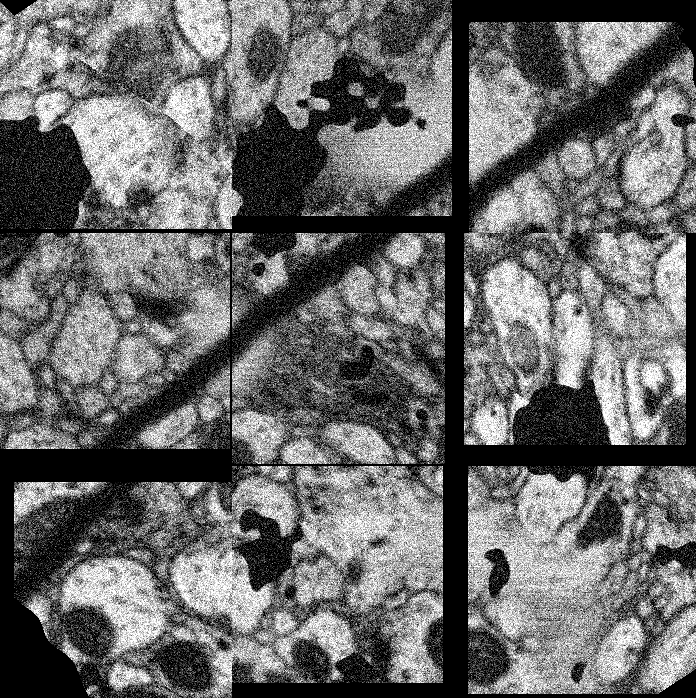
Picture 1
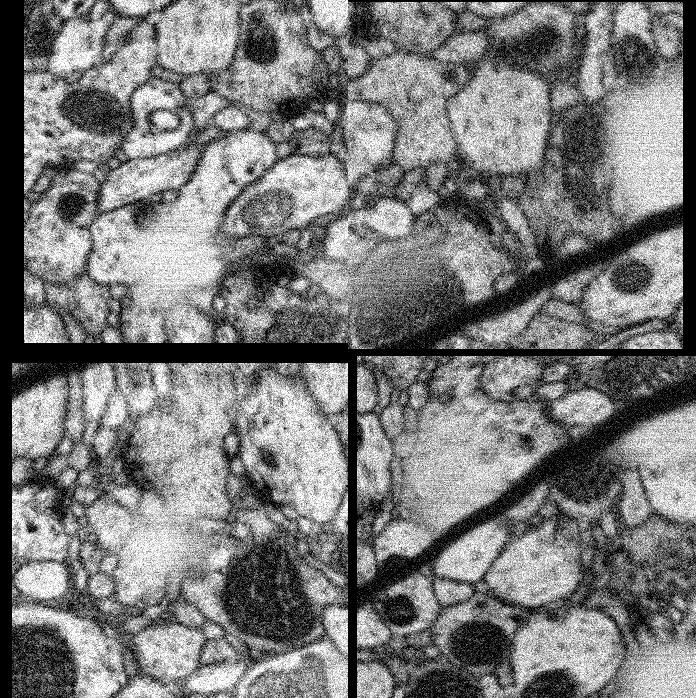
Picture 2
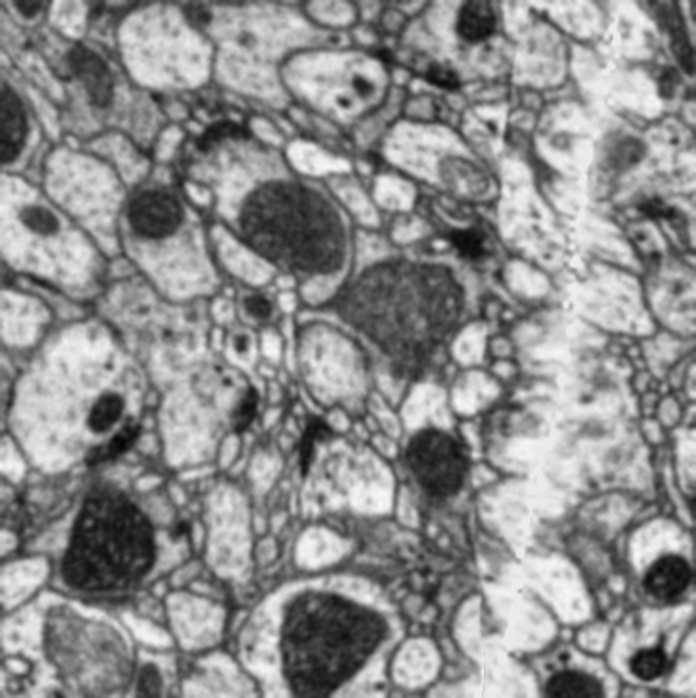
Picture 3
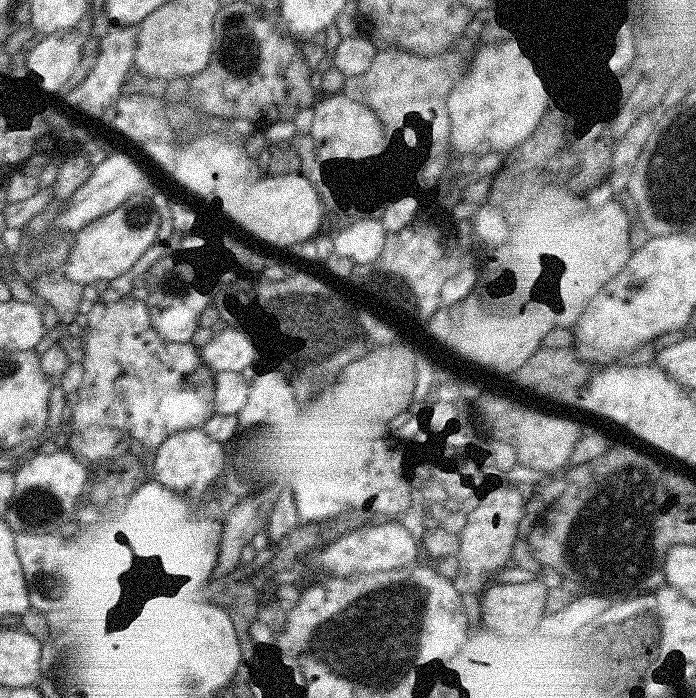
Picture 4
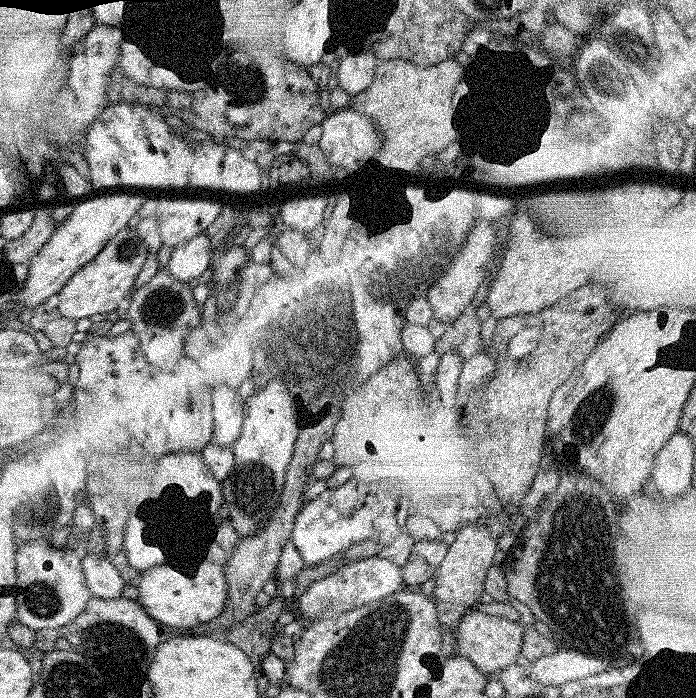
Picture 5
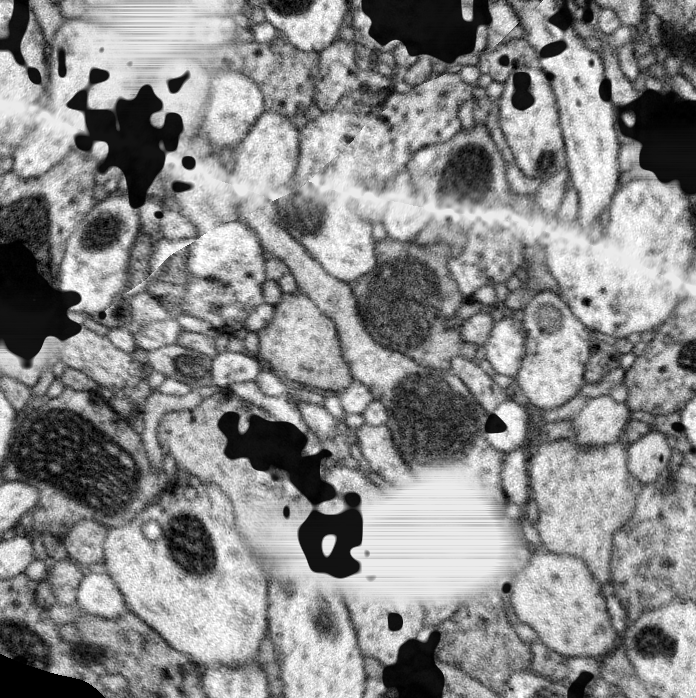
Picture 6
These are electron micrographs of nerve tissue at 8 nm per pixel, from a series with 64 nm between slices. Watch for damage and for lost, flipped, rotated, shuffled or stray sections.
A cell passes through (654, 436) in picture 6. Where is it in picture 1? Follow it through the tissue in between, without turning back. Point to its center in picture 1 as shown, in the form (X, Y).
(575, 158)

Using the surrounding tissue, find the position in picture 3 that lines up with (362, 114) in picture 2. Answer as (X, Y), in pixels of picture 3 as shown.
(317, 60)

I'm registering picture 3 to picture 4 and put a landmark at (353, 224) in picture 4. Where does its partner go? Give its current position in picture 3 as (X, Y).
(327, 144)

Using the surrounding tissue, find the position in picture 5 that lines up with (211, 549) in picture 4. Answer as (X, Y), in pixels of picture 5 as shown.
(223, 588)

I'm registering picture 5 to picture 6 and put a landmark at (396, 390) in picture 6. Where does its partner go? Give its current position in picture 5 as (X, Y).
(385, 296)

